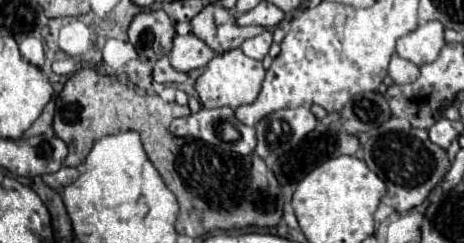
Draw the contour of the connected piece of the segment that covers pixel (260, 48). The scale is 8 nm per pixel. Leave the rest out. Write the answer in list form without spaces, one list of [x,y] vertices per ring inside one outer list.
[[[264,30],[260,36],[246,40],[246,42],[240,46],[240,50],[242,50],[246,56],[254,58],[254,60],[262,60],[262,58],[268,54],[270,46],[272,46],[272,32],[270,32],[270,30]]]

